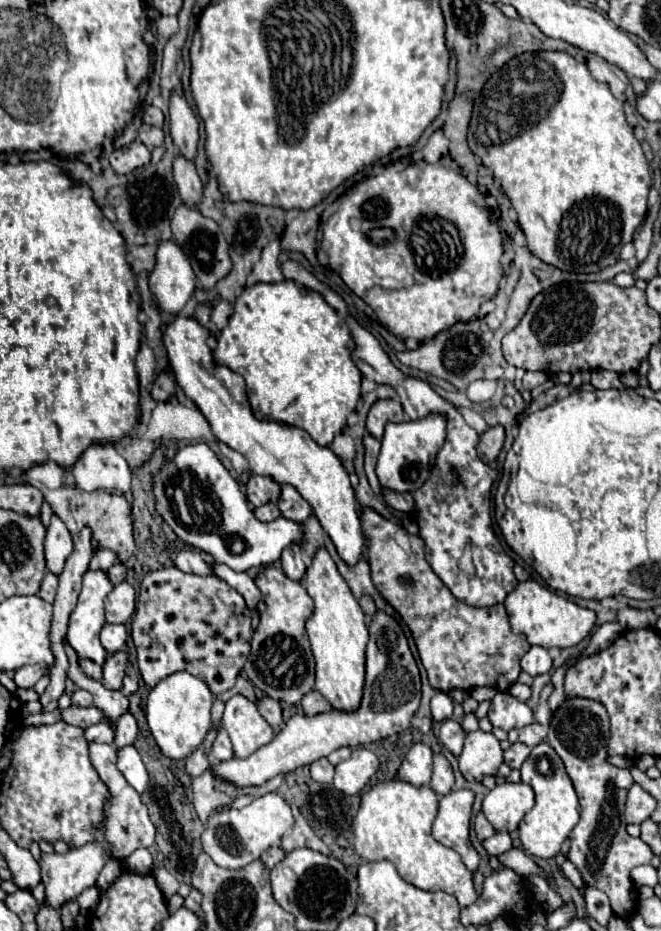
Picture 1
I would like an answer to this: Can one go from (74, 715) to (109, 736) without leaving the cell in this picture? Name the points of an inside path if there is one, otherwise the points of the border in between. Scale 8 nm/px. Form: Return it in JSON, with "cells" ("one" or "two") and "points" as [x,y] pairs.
{"cells":"two","points":[[84,731],[93,724],[103,723],[113,725]]}

